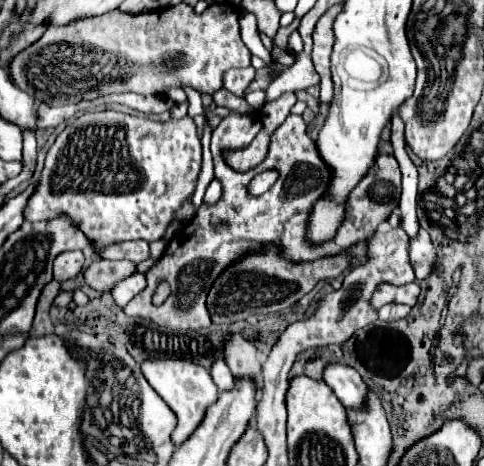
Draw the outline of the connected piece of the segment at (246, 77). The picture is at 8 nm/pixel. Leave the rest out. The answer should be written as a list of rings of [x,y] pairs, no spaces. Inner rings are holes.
[[[237,68],[237,70],[229,70],[223,78],[223,86],[233,92],[235,96],[243,98],[245,96],[245,86],[251,84],[251,80],[255,78],[255,68]]]

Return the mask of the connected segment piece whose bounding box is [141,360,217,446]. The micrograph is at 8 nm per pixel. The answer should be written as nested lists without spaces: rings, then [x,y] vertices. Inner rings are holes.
[[[143,360],[141,372],[143,372],[145,380],[153,386],[153,390],[175,412],[179,422],[173,432],[173,442],[175,442],[175,446],[179,446],[199,426],[199,422],[205,416],[207,406],[211,406],[217,400],[217,386],[213,384],[209,370],[191,360]]]

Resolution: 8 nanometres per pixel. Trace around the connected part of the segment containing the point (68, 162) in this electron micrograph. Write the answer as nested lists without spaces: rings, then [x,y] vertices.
[[[85,112],[57,136],[55,144],[47,152],[45,168],[39,178],[37,192],[31,196],[25,208],[25,220],[53,220],[57,216],[69,216],[87,236],[91,248],[101,252],[103,248],[125,240],[161,240],[171,222],[177,220],[177,210],[195,194],[197,178],[201,172],[201,142],[195,130],[195,122],[187,116],[183,120],[153,122],[121,112]]]

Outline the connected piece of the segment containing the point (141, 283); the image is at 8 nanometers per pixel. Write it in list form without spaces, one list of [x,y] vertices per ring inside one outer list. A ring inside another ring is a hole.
[[[137,272],[137,274],[133,274],[133,276],[129,276],[129,278],[121,280],[121,282],[111,290],[111,294],[113,294],[113,298],[115,298],[117,306],[125,308],[125,306],[127,306],[127,302],[129,302],[133,296],[137,296],[145,286],[147,286],[145,276]]]

